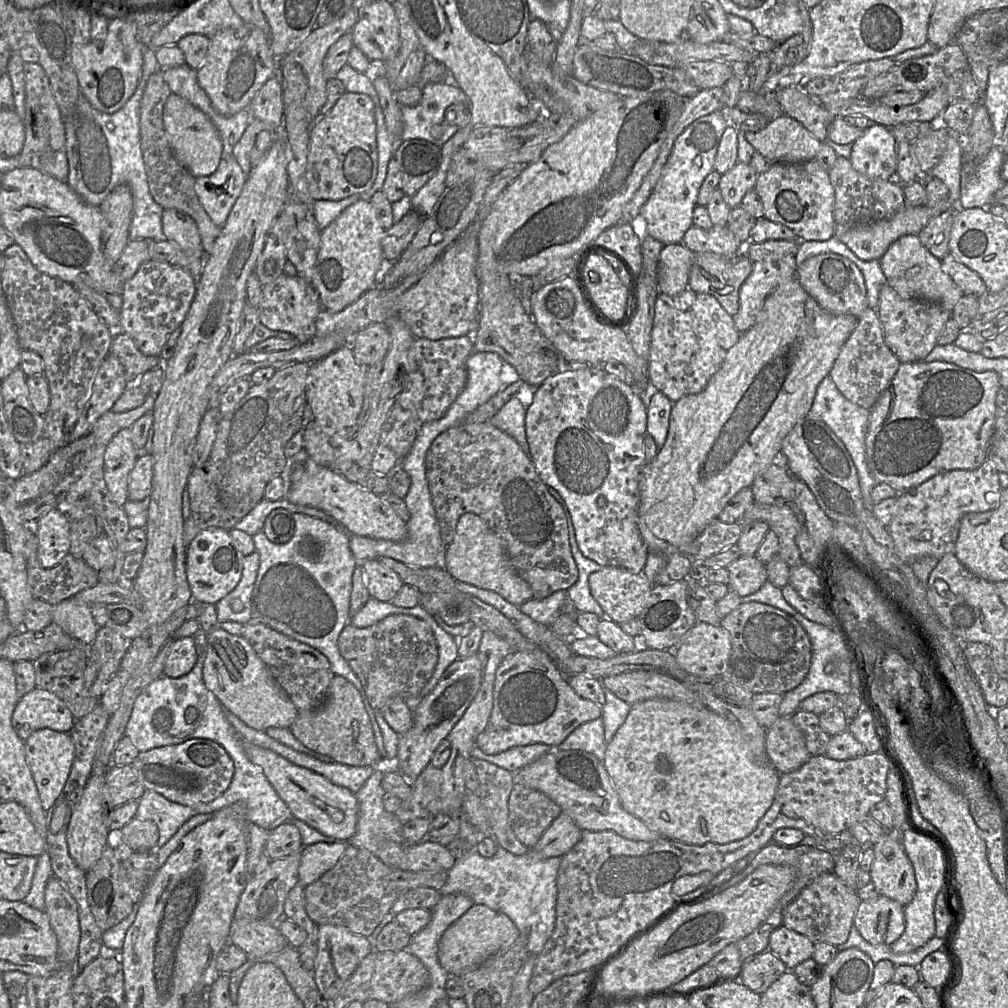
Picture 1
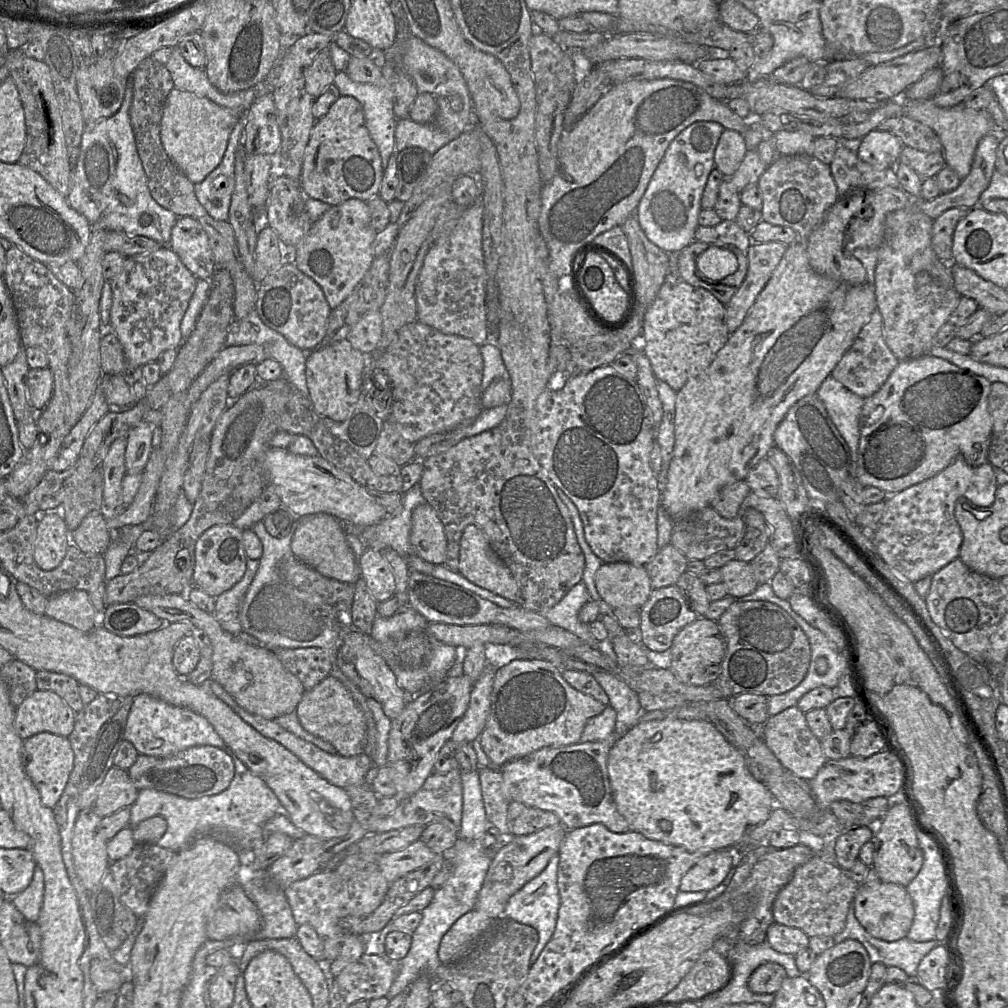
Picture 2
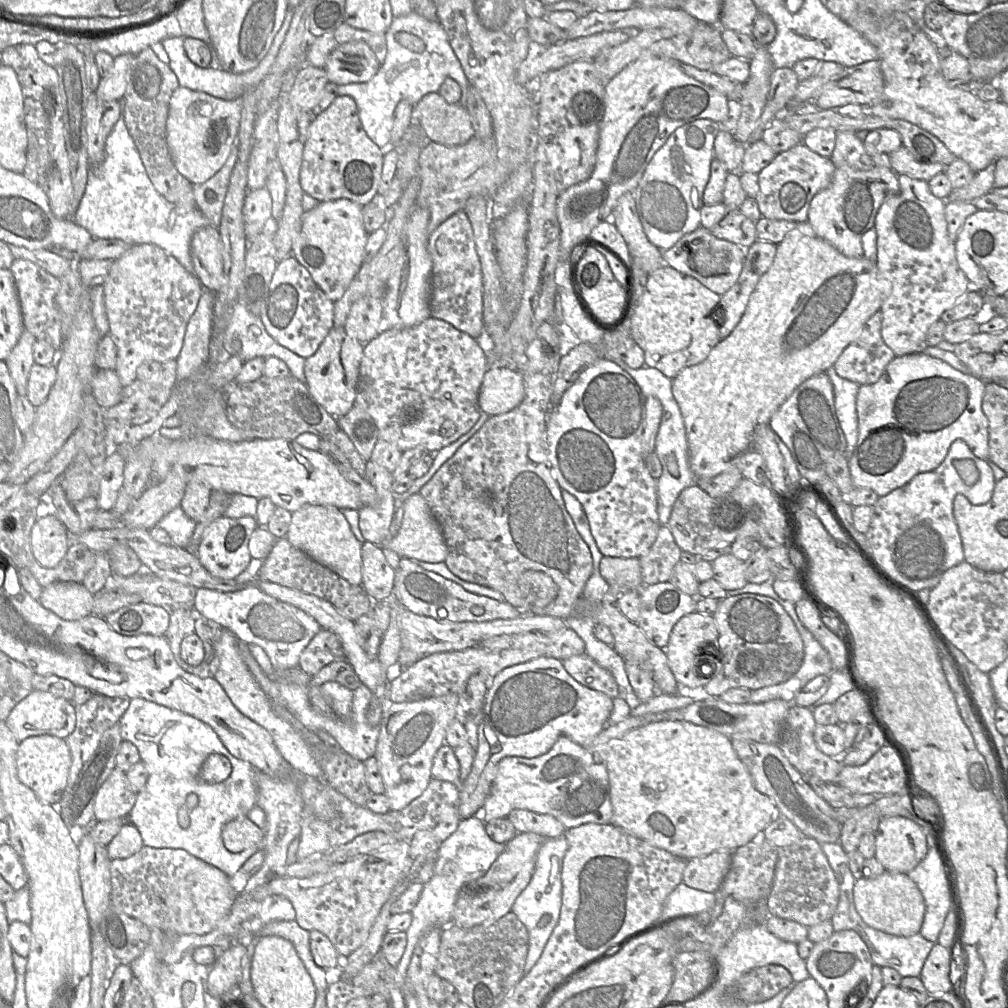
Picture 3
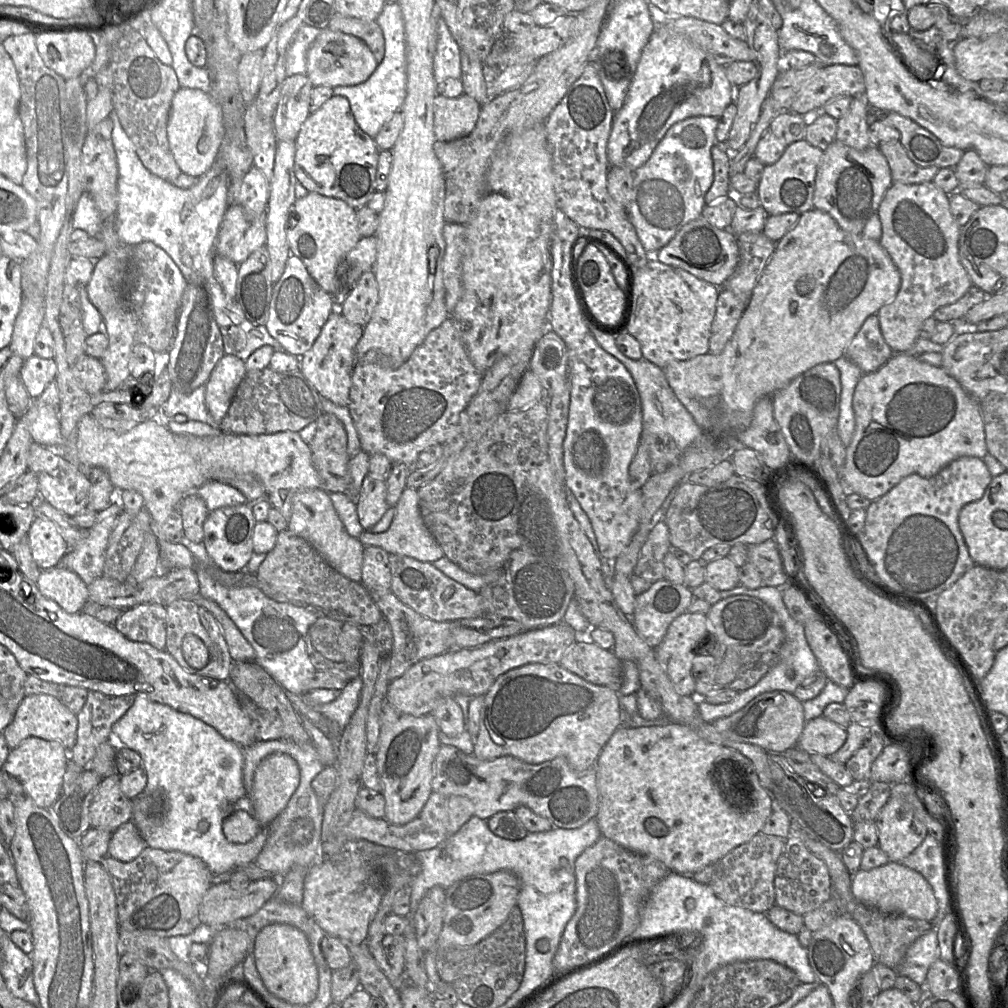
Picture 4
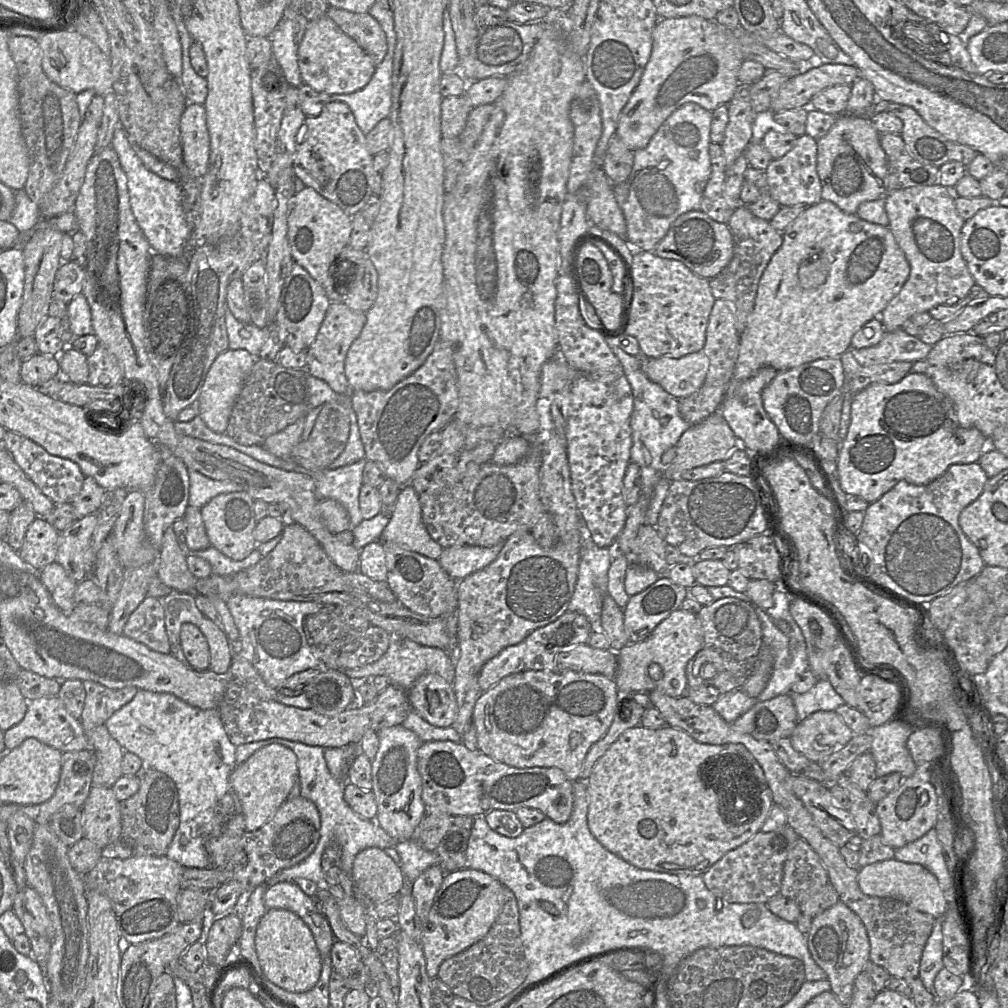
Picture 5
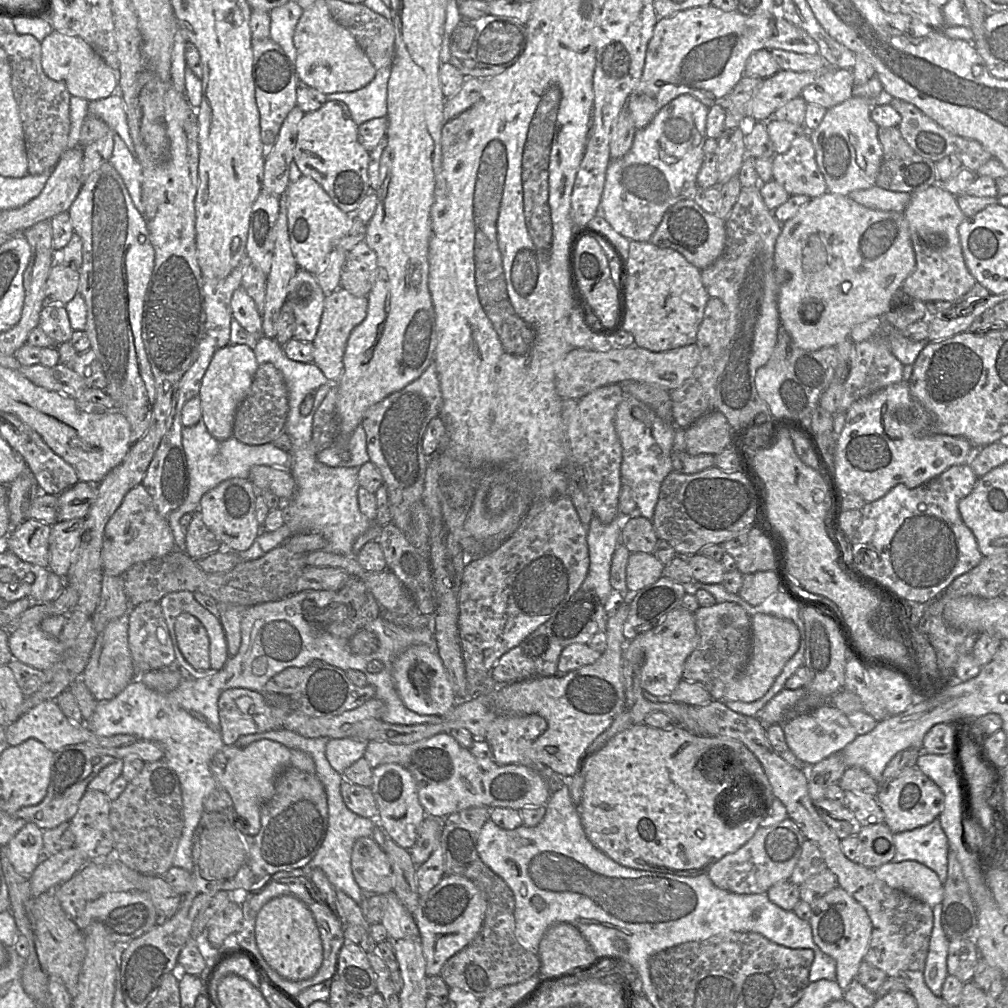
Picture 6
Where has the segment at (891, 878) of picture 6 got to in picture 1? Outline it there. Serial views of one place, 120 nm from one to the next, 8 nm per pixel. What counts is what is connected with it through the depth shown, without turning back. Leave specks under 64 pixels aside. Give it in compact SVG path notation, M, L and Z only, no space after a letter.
M886 896L861 901L853 926L872 945L891 945L905 930L904 906Z

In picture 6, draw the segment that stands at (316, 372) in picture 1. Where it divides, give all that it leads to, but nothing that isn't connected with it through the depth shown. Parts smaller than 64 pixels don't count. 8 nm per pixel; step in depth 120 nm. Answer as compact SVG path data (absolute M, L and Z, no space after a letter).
M343 287L325 297L324 310L317 334L313 341L313 363L331 384L337 384L343 373L343 355L351 331L367 315L368 298L356 297Z

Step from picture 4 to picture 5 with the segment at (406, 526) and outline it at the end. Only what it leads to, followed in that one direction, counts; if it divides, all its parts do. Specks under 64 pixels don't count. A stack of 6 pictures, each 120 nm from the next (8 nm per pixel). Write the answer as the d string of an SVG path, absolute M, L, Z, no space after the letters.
M410 485L401 488L393 513L379 541L396 543L434 560L443 551L443 547L427 531L422 520L419 495Z

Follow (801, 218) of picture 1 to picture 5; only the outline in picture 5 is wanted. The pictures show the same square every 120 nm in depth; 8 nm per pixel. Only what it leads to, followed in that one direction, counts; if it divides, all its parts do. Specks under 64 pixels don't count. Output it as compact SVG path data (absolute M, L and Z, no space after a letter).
M804 134L799 136L794 147L782 158L772 160L765 170L768 193L781 207L818 204L821 198L821 181L817 173L817 141Z

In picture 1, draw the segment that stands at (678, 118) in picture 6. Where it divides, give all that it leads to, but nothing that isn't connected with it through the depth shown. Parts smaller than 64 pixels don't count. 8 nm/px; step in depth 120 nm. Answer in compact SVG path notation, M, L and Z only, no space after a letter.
M721 109L695 120L678 136L661 177L641 210L641 227L645 235L658 240L664 245L682 243L684 235L693 226L693 212L697 206L699 190L705 178L714 171L719 143L727 127L729 126Z

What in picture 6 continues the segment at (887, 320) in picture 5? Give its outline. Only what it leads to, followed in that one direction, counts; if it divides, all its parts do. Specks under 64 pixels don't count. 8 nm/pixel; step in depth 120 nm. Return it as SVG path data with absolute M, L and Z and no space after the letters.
M933 185L911 194L909 204L903 211L915 251L916 267L913 273L903 283L902 290L909 296L925 303L931 301L955 302L965 297L977 283L974 276L968 270L963 256L959 226L966 219L966 216L961 211L957 203L957 198L957 196L949 193L939 185Z

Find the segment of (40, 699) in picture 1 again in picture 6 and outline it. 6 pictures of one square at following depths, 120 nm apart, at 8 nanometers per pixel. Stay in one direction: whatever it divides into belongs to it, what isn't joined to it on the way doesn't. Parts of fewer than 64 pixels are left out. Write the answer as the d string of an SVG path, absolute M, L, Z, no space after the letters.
M44 701L30 709L19 719L6 727L6 740L9 746L18 746L28 739L41 742L52 752L58 752L65 747L78 744L88 744L98 748L118 748L133 744L138 739L132 735L116 735L103 737L96 735L85 723L78 724L70 721L61 711L56 701Z

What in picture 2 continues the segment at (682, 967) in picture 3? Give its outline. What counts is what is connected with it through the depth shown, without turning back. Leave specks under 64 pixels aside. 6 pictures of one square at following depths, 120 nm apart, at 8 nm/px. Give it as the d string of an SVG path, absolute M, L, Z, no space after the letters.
M711 948L698 958L679 984L662 999L677 1003L700 1001L721 990L730 978L729 962Z

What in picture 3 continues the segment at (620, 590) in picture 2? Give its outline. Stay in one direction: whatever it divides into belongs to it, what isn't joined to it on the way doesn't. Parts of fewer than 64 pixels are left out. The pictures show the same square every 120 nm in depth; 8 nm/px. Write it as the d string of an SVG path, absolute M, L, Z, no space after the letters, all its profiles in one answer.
M603 556L599 572L609 584L617 584L628 590L639 591L644 586L639 558L616 558Z

